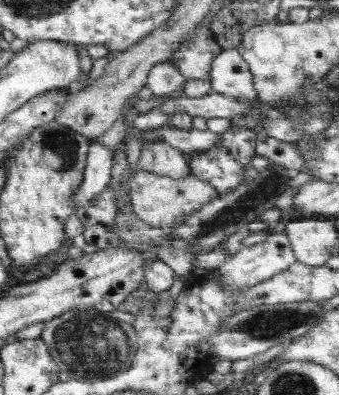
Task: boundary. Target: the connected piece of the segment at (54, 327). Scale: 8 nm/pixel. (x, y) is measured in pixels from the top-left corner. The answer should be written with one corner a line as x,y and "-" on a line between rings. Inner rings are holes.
77,309
62,313
44,323
39,337
45,340
53,361
58,363
57,367
68,372
70,379
110,379
117,373
127,371
135,352
135,346
131,345
131,340
135,340
135,330
129,324
113,319
109,313
95,309

